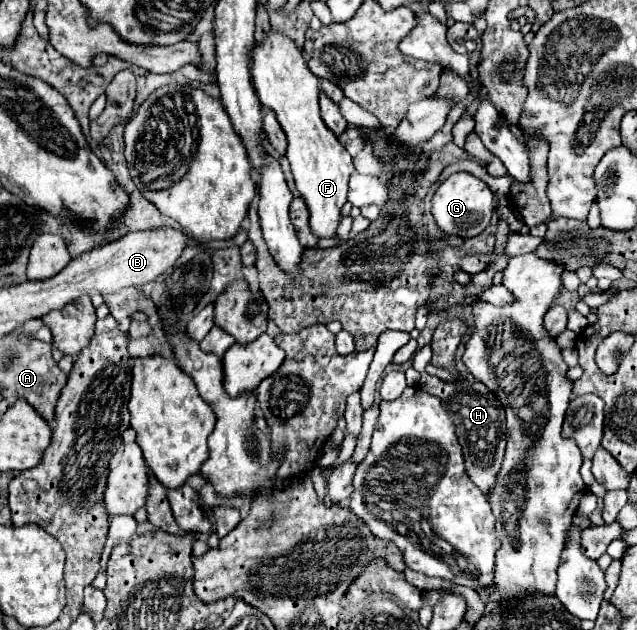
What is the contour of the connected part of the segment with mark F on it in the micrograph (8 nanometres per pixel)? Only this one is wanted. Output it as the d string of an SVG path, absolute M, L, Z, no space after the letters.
M270 33L264 43L252 51L252 83L264 107L272 109L288 137L288 161L306 207L310 211L310 231L316 239L336 237L342 205L348 201L348 179L354 171L352 157L340 145L338 137L324 125L318 103L318 77L308 69L302 53L282 33Z

